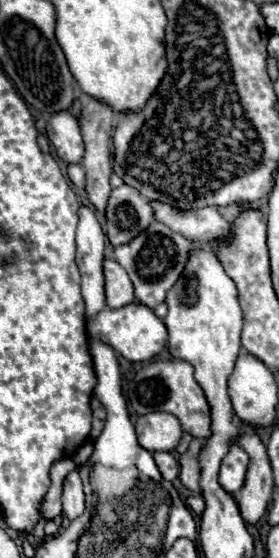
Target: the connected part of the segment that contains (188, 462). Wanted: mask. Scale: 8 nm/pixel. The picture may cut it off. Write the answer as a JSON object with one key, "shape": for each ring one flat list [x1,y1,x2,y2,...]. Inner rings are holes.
{"shape":[[192,439,188,451,180,455,180,481,184,487,188,487,194,493,200,493,200,465,198,465,198,455,202,449,200,439]]}

